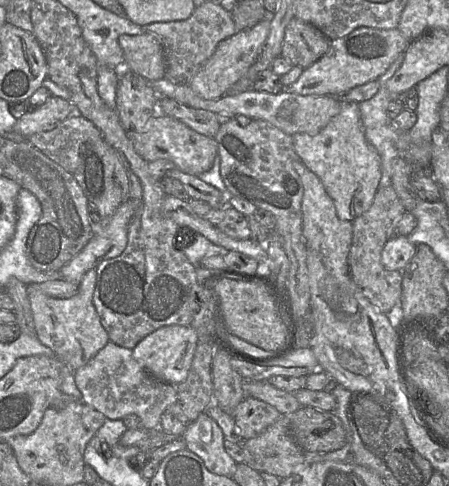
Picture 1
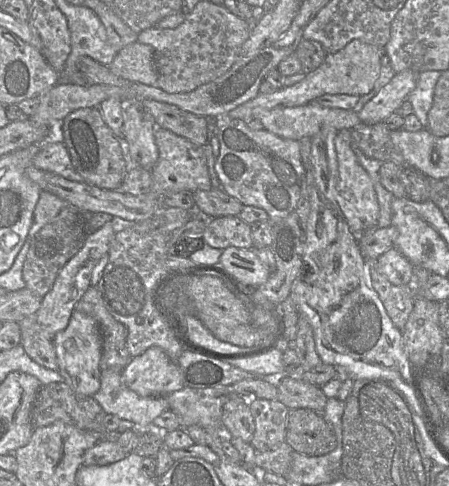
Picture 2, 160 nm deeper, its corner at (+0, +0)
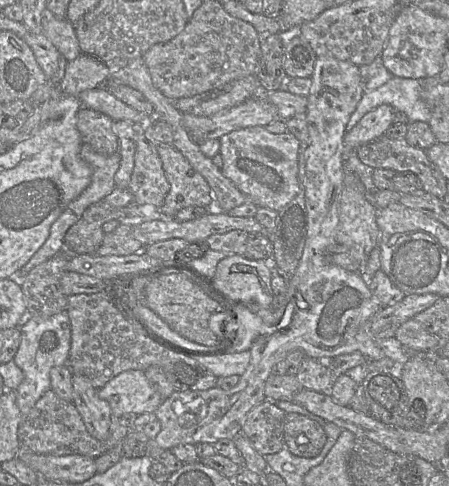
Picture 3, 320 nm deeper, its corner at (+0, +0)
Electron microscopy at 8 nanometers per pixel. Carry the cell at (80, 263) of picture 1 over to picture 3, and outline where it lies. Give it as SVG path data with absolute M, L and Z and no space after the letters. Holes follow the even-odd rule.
M64 310L49 318L26 316L19 327L20 345L13 361L24 373L23 381L15 390L17 405L24 415L33 408L46 391L51 389L51 369L67 365L71 346L71 324L67 310Z

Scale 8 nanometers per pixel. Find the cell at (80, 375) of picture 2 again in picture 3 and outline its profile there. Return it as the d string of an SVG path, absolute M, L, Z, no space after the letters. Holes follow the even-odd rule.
M73 374L73 402L87 431L94 438L105 441L110 434L112 412L107 401L98 395L98 389L82 376Z

